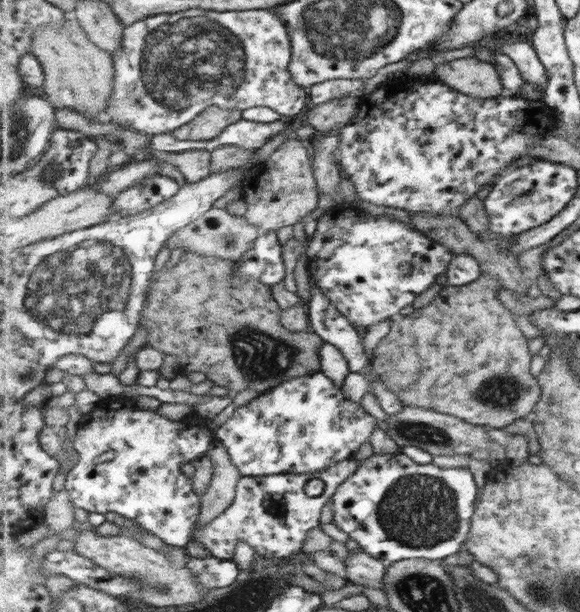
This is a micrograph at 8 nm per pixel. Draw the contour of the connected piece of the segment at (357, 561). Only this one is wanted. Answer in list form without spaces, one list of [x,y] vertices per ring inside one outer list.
[[[359,549],[354,553],[349,552],[345,563],[347,577],[349,577],[347,581],[384,590],[382,584],[385,582],[385,574],[389,565],[384,560]]]

